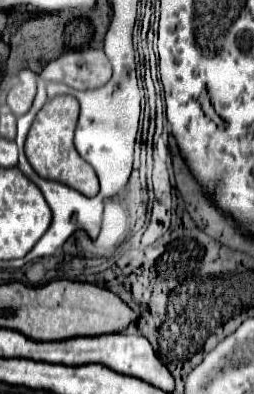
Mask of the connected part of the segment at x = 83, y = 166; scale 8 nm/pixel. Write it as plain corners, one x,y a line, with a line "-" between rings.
58,95
50,101
46,101
46,105
38,111
38,115
28,131
24,151
26,151
30,165
34,167
34,171
40,177
60,181
60,183
80,191
86,197
94,197
98,193
98,177
96,177
94,169
78,155
78,151
74,149
74,143
72,143
76,121
78,121
78,101
72,95

